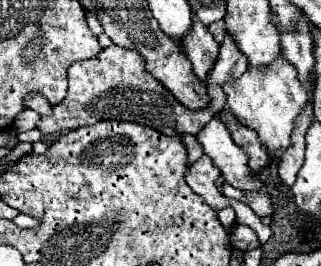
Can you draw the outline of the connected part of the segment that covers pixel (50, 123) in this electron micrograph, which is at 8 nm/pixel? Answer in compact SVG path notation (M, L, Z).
M110 45L102 49L96 57L74 63L68 69L68 93L66 97L52 107L50 115L42 115L36 129L42 135L50 135L56 131L72 131L78 127L94 125L98 121L132 121L138 125L146 125L158 129L160 133L174 135L198 135L202 127L206 127L214 115L226 107L226 95L223 89L215 84L207 84L210 95L210 109L190 111L146 69L144 57L140 57L132 49L124 49L118 45Z

